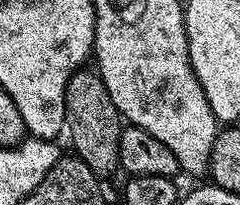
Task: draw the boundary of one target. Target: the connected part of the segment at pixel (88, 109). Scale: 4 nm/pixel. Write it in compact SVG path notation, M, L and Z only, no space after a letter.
M84 67L75 73L67 84L65 91L65 111L67 112L66 128L71 133L71 145L74 152L87 166L95 172L95 176L106 179L111 172L119 169L119 135L121 118L113 99L109 99L109 91L98 72Z

